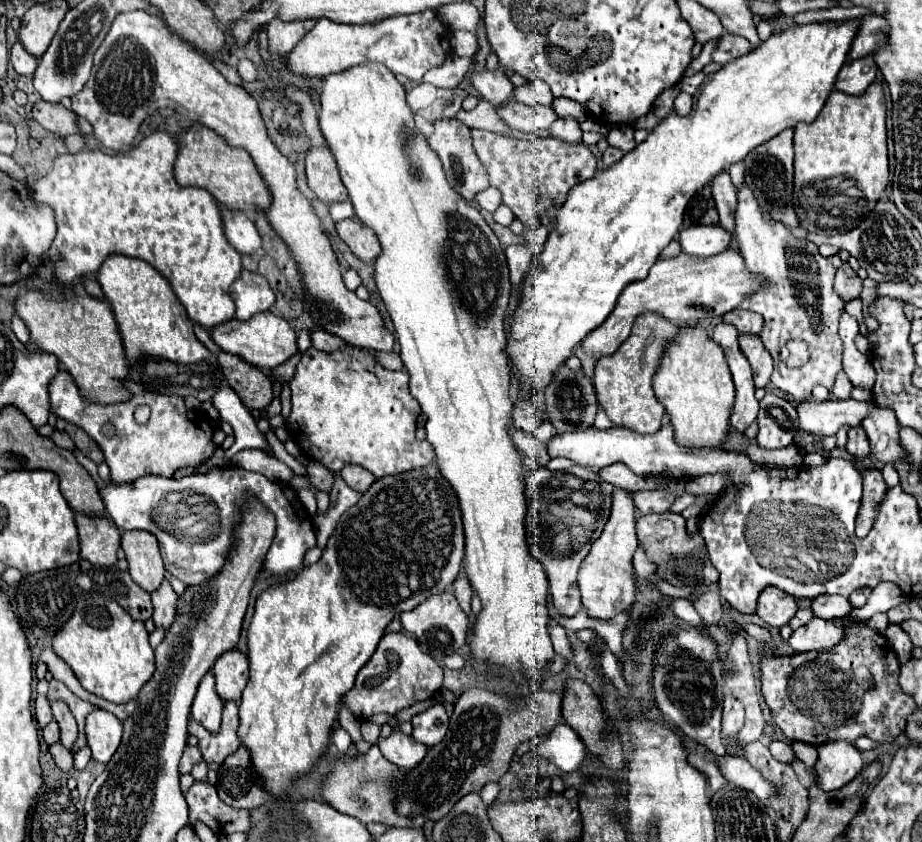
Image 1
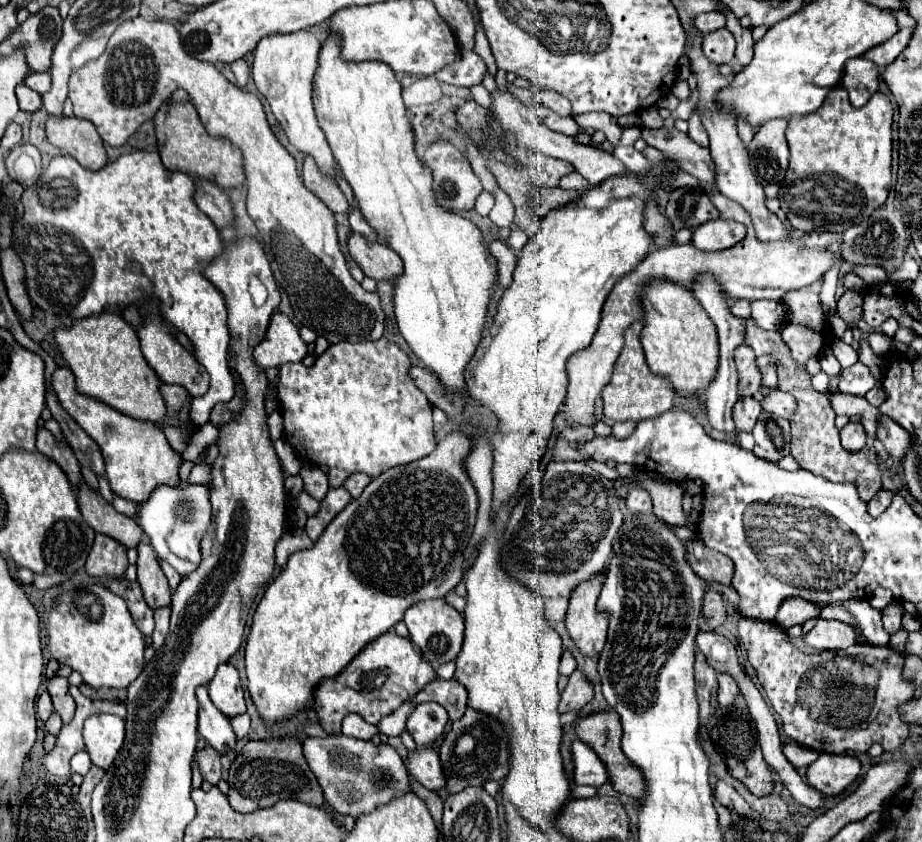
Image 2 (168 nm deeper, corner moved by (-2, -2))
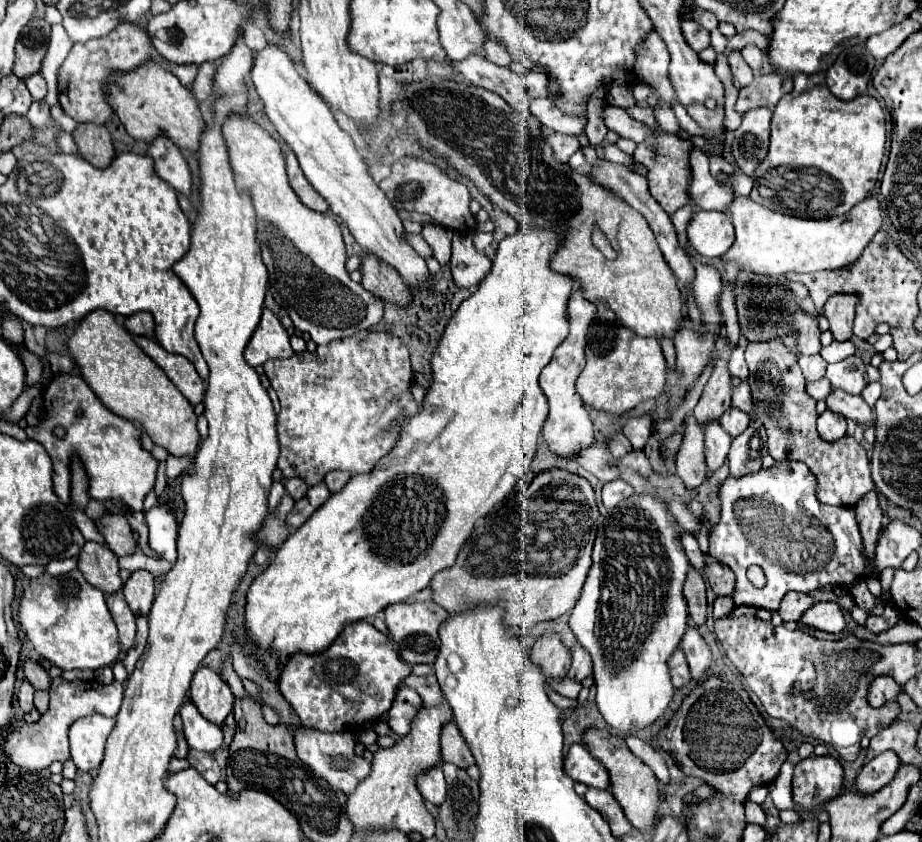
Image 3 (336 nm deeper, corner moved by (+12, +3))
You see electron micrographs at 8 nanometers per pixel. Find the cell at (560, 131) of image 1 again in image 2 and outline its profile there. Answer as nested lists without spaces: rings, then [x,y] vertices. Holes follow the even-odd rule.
[[[538,87],[536,101],[542,101],[538,105],[546,105],[546,107],[550,107],[552,111],[556,111],[560,115],[570,115],[570,103],[568,103],[568,99],[564,95],[556,93],[556,91],[548,91],[548,89]]]

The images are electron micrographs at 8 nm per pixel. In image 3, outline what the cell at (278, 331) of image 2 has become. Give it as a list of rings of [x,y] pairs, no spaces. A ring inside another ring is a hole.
[[[264,308],[258,328],[254,330],[246,350],[244,358],[250,366],[264,364],[272,358],[290,358],[294,354],[290,346],[290,338],[286,328],[280,324],[276,314],[272,314],[268,308]]]

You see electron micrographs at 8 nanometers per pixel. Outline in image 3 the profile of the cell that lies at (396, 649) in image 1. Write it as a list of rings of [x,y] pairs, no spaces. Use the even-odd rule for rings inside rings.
[[[356,622],[342,630],[338,642],[326,654],[316,654],[314,658],[298,654],[298,658],[290,658],[280,672],[280,692],[304,726],[340,732],[382,718],[390,710],[398,686],[410,674],[410,664],[398,656],[388,634],[382,634],[368,622]]]

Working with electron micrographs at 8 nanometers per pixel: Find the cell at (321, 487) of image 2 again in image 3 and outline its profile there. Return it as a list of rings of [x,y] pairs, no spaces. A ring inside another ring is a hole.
[[[296,476],[284,480],[284,486],[286,486],[286,492],[288,492],[294,500],[304,498],[306,492],[308,492],[308,484],[306,484],[302,478],[296,478]]]

